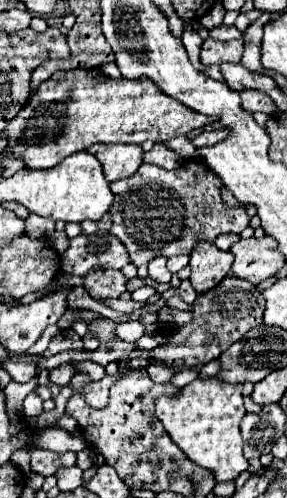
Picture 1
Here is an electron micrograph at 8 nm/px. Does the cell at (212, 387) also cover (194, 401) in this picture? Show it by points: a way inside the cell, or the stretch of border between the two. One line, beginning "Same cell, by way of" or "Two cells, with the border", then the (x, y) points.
Same cell, by way of (202, 392)

